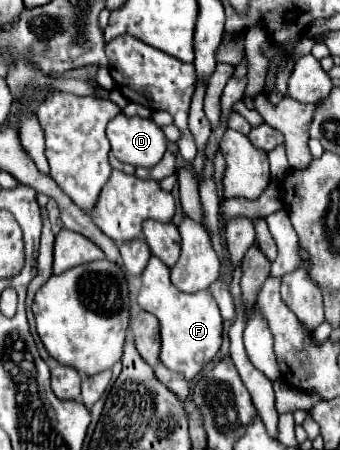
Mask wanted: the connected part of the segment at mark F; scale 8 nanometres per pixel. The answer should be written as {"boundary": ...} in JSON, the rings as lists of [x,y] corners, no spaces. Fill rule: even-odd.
{"boundary":[[[150,257],[138,293],[138,305],[156,315],[160,321],[160,363],[170,371],[178,371],[184,379],[192,379],[220,349],[222,343],[222,317],[220,309],[208,289],[196,293],[182,293],[170,283],[170,269],[158,259]]]}

